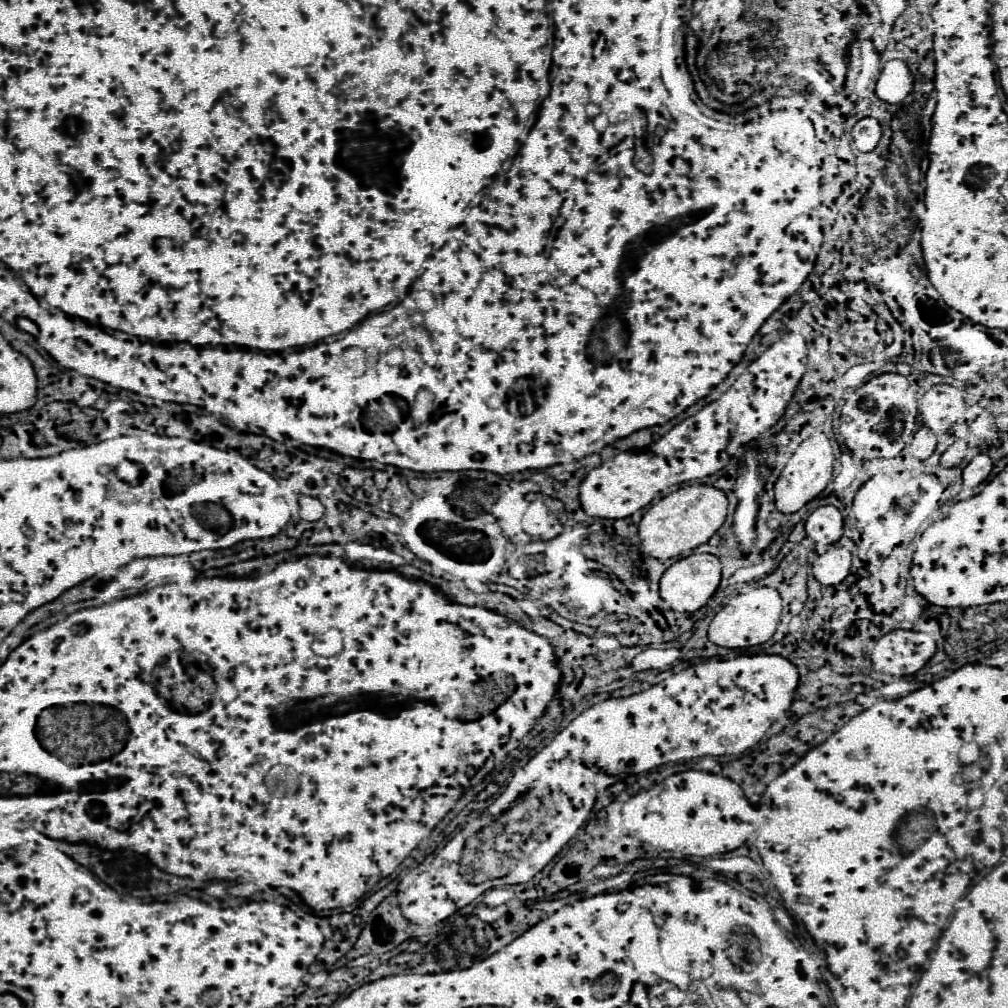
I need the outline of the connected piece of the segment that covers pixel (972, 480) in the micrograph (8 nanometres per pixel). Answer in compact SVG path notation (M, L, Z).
M979 452L975 458L971 458L963 468L963 484L965 486L977 486L985 482L993 472L993 458L985 452Z

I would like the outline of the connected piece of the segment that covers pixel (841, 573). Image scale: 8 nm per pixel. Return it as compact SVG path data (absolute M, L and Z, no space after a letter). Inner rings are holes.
M835 544L815 558L815 562L811 564L811 574L817 582L825 586L835 586L849 576L851 560L853 554L841 544Z

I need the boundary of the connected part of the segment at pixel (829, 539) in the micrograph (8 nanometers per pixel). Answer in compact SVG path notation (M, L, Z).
M831 504L817 506L809 514L805 526L807 526L809 538L815 540L817 544L833 544L841 538L841 528L843 528L841 510Z

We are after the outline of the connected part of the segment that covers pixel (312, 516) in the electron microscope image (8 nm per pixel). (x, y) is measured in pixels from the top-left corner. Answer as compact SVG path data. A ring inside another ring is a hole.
M301 496L299 498L299 504L301 504L301 518L305 522L315 522L315 520L321 520L323 514L325 514L325 508L323 504L317 500L317 498L311 498L311 496Z

